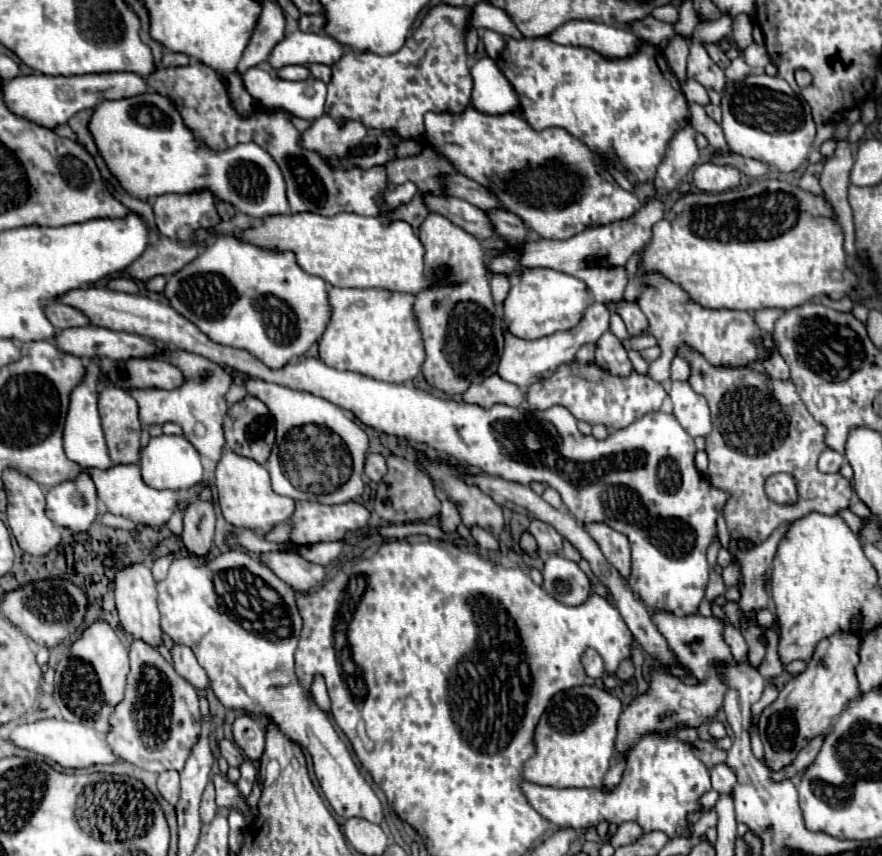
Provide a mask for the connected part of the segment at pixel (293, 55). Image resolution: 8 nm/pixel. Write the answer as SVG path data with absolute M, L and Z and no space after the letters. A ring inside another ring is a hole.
M295 31L273 47L271 55L267 57L267 63L273 69L281 69L285 65L311 65L311 63L333 65L343 55L343 51L345 47L327 35Z

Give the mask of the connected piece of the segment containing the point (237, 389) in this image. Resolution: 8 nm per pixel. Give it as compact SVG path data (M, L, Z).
M231 385L229 393L225 395L225 401L227 401L227 405L235 405L235 403L241 401L245 395L247 395L247 391L245 391L243 385Z

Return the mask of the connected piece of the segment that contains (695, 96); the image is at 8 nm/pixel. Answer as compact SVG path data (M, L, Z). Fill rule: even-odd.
M687 79L681 89L683 89L683 93L685 93L685 97L687 97L689 103L699 103L699 105L707 105L709 103L707 89L701 83L697 83L693 79Z

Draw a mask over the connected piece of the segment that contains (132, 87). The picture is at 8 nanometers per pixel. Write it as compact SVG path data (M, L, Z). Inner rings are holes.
M97 73L97 75L79 75L79 77L47 77L47 75L27 75L15 77L1 85L7 107L37 125L55 129L83 109L93 109L105 99L123 99L135 97L149 91L149 85L137 73Z

